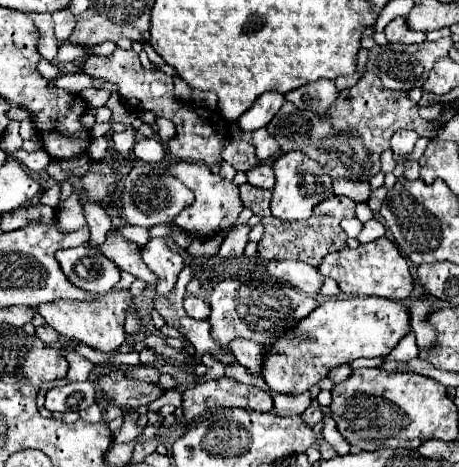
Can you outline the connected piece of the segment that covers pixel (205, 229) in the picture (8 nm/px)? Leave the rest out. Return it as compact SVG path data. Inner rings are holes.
M179 161L169 167L169 173L179 177L195 193L195 205L191 205L191 209L183 209L183 213L179 213L179 217L175 217L175 221L173 221L175 225L189 231L195 239L211 237L211 235L231 229L235 225L239 213L243 211L243 203L239 199L239 189L231 181L225 181L219 175L213 175L211 169L203 163Z

